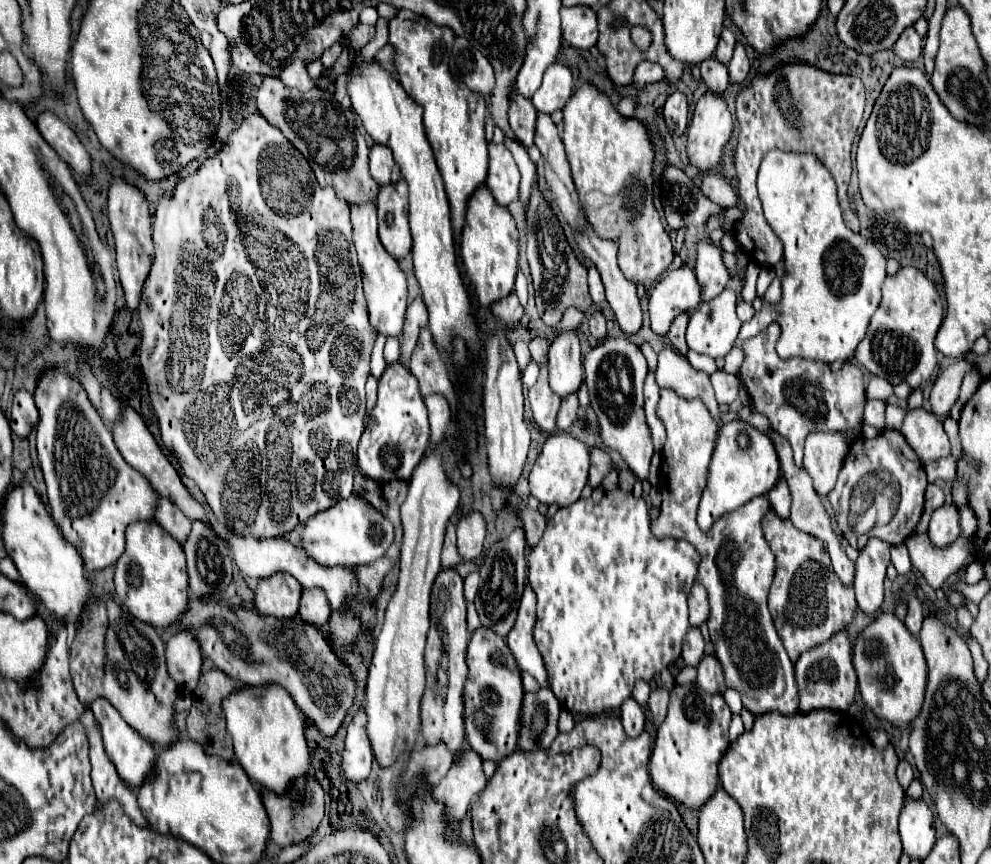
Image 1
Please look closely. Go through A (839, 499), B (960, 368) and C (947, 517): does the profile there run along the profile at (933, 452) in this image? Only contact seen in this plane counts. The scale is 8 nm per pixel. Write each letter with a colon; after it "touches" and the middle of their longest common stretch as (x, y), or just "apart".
A: touches (910, 446)
B: touches (936, 415)
C: apart

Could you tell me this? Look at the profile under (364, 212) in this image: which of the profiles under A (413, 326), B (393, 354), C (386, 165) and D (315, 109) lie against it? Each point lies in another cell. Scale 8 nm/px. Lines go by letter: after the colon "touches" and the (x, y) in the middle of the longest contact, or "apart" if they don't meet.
A: touches (404, 321)
B: touches (393, 336)
C: apart
D: touches (362, 201)

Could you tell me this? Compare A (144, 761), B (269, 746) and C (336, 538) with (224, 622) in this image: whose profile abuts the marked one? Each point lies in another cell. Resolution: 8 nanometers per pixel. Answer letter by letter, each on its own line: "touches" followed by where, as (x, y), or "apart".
A: apart
B: touches (285, 691)
C: apart

